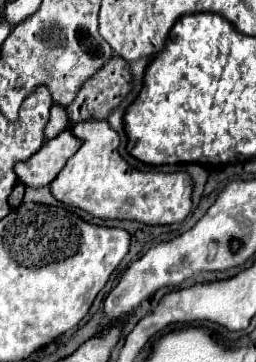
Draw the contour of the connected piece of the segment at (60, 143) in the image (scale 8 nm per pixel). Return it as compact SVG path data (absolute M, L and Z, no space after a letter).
M66 129L54 139L48 139L32 159L16 163L16 175L20 183L32 189L50 185L52 179L56 179L56 175L62 171L66 161L76 153L76 149L80 149L80 143L82 141L72 133L72 129Z

